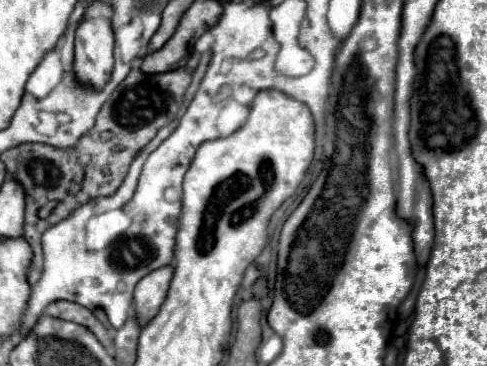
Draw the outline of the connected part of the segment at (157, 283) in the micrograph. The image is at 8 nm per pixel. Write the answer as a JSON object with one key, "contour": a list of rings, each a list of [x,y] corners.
{"contour":[[[164,267],[152,271],[148,277],[138,281],[134,289],[134,311],[140,327],[144,327],[160,311],[170,279],[172,279],[172,267]]]}

